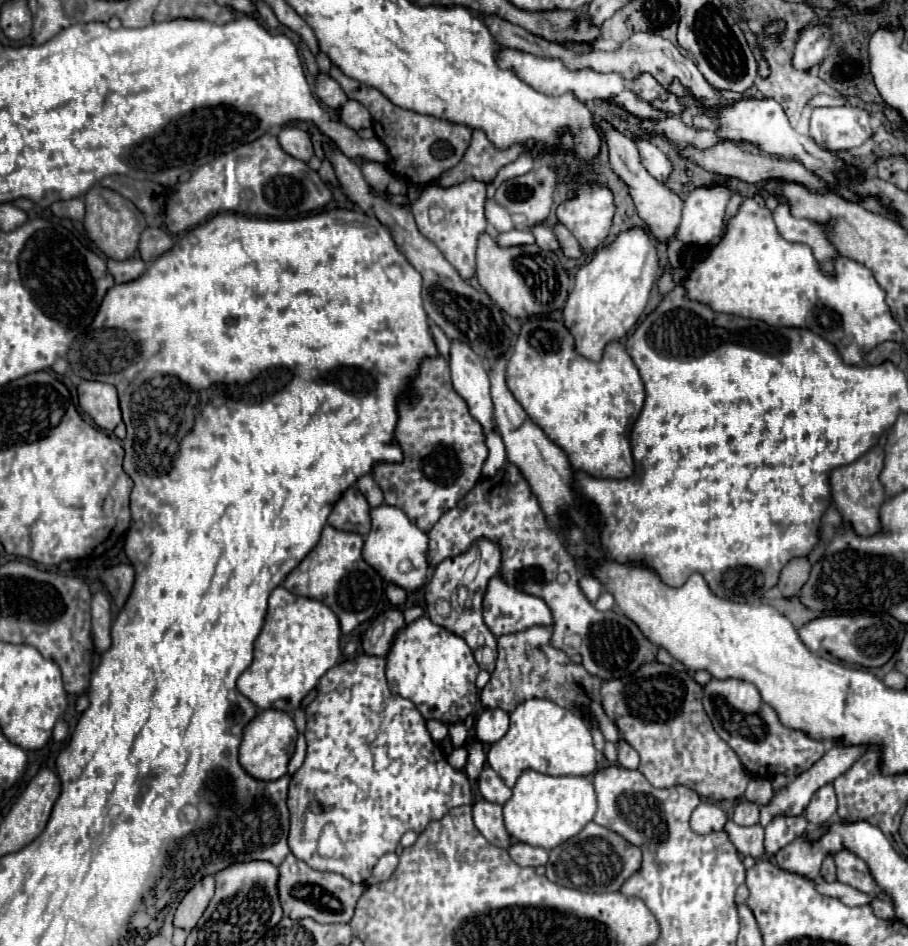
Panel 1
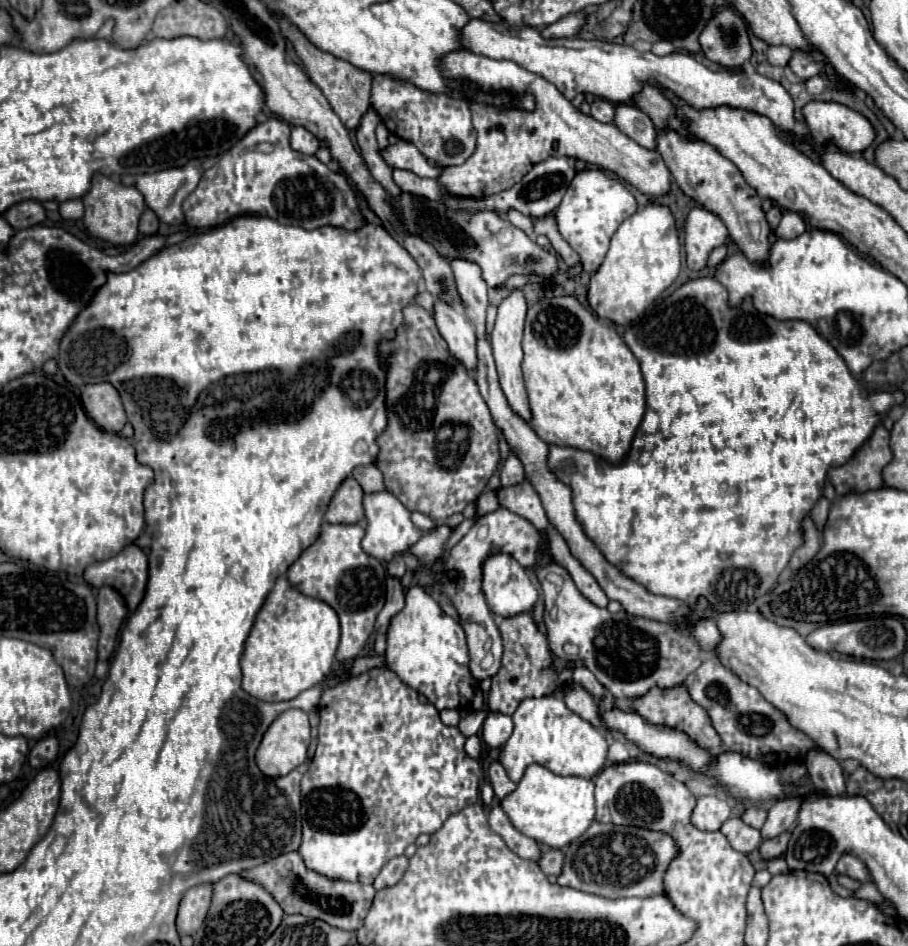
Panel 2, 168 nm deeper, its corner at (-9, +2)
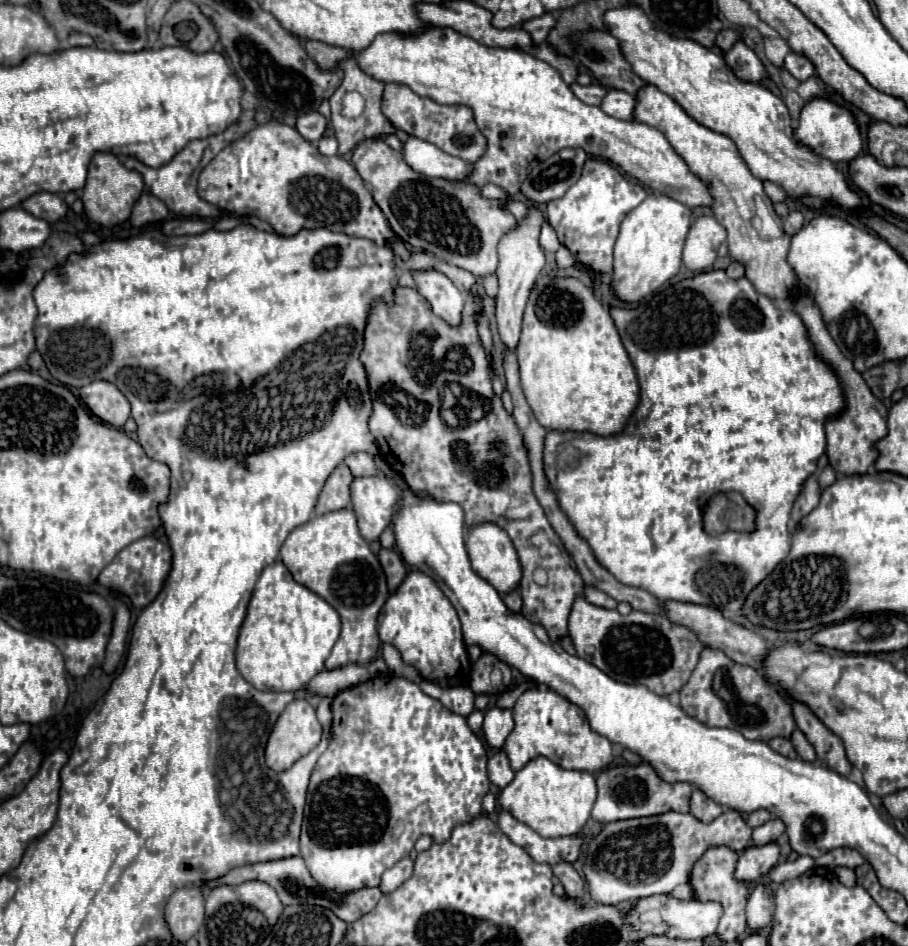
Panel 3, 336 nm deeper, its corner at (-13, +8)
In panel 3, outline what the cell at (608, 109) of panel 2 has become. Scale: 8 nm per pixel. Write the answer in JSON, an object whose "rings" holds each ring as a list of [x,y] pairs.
{"rings":[[[574,82],[570,86],[570,90],[574,92],[576,98],[580,98],[584,104],[594,104],[594,106],[600,106],[602,102],[602,96],[606,94],[606,88],[600,86],[600,84],[590,84],[590,86],[580,86],[578,82]]]}

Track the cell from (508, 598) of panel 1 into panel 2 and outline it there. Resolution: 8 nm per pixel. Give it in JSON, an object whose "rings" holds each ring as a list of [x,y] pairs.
{"rings":[[[494,554],[486,560],[482,590],[484,590],[490,610],[502,618],[516,616],[522,612],[532,612],[532,606],[536,606],[536,602],[540,600],[540,592],[532,584],[528,572],[510,554]]]}

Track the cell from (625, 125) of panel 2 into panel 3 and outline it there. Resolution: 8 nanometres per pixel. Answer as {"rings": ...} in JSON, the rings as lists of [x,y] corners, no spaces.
{"rings":[[[608,90],[600,108],[618,120],[632,120],[632,110],[634,110],[634,96],[628,96],[628,92],[620,90]]]}

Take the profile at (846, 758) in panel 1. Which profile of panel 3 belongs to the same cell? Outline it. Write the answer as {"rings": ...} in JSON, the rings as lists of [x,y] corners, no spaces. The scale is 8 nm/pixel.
{"rings":[[[770,820],[764,826],[754,828],[754,832],[752,832],[752,844],[754,846],[764,846],[764,844],[776,842],[782,834],[784,834],[782,820]]]}

